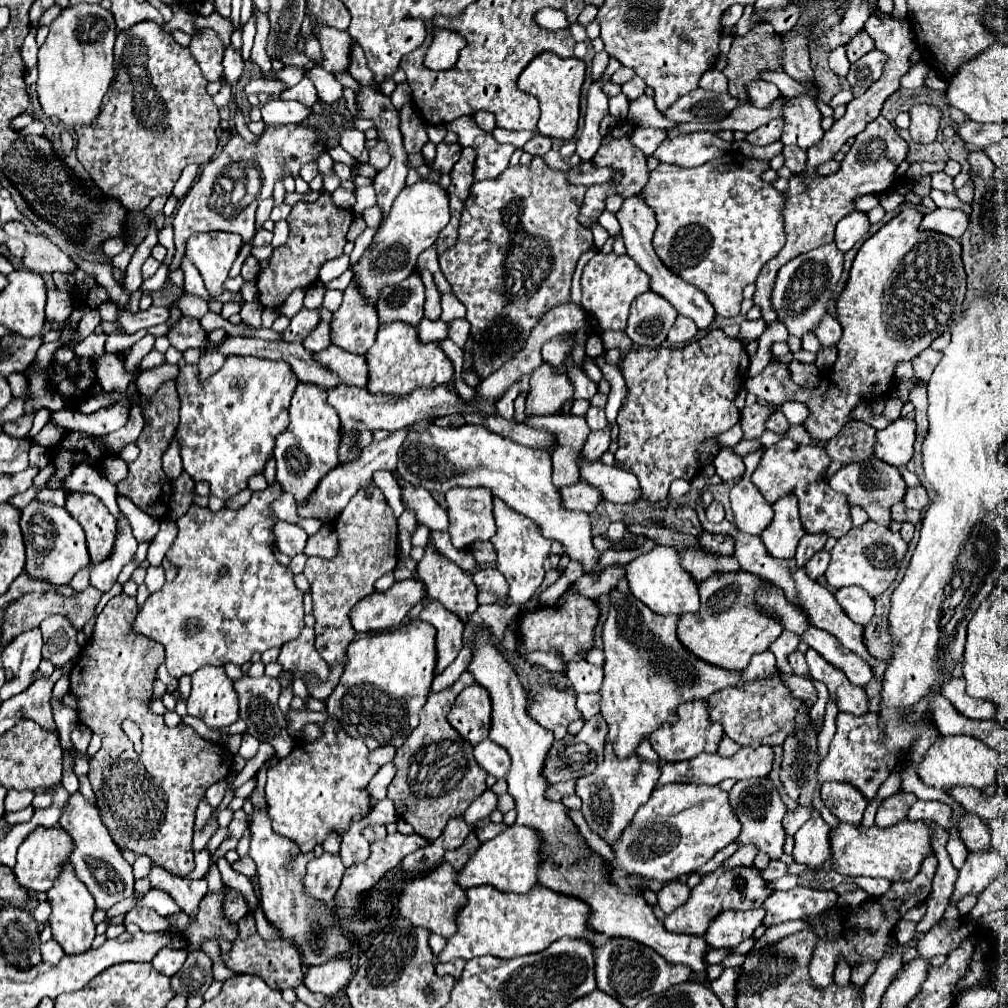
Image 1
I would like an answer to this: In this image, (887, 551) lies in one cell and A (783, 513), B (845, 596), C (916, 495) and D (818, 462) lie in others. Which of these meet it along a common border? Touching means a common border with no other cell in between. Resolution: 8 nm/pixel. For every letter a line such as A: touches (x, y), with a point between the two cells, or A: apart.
A: apart
B: touches (858, 586)
C: apart
D: touches (845, 534)

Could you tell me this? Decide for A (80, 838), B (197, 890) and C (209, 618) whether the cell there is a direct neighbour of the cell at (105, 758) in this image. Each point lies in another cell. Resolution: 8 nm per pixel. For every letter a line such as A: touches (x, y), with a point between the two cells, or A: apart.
A: touches (108, 828)
B: touches (167, 871)
C: touches (148, 636)

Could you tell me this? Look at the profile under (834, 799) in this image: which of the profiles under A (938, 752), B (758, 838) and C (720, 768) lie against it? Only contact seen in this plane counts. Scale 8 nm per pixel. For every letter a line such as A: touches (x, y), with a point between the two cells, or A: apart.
A: apart
B: apart
C: apart

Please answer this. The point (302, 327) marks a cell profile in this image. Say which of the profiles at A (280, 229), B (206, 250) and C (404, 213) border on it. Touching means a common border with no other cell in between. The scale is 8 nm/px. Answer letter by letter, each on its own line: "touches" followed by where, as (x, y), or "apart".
A: apart
B: apart
C: apart

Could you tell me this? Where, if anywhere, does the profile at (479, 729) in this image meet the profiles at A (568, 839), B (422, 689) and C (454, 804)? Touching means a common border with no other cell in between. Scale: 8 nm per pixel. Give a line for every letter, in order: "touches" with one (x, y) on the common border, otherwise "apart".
A: touches (490, 704)
B: apart
C: touches (450, 722)

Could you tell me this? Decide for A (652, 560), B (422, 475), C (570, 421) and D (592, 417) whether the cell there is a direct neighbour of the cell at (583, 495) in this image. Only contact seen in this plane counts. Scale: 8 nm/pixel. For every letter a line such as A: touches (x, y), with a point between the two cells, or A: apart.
A: apart
B: touches (565, 508)
C: touches (569, 485)
D: apart

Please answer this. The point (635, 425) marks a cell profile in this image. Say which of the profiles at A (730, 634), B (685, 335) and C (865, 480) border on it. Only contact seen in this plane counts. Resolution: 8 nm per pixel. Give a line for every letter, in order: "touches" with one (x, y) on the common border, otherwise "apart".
A: apart
B: touches (677, 345)
C: apart

